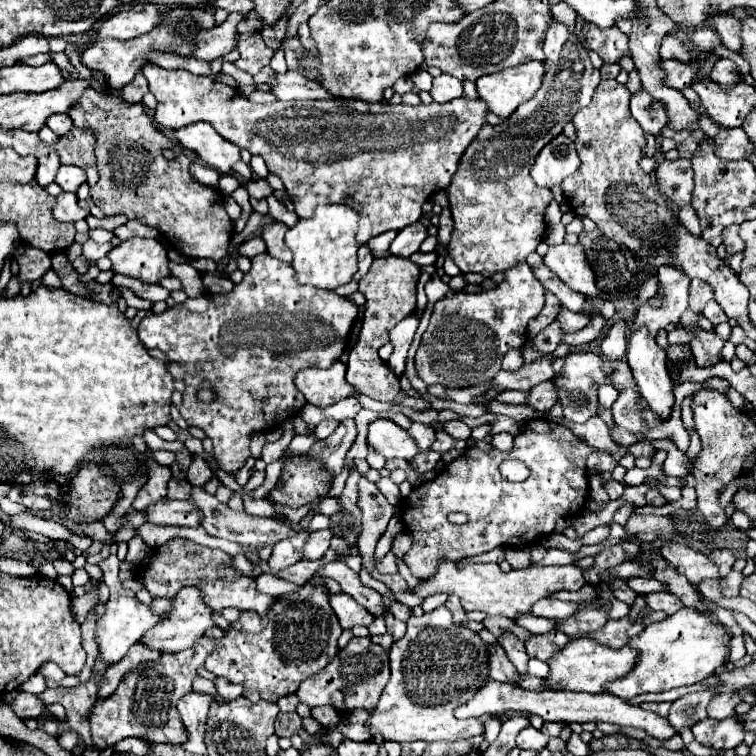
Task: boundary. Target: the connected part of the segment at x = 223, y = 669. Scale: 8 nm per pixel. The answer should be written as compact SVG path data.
M308 581L300 591L276 597L266 617L248 611L240 613L240 619L224 631L224 637L214 641L214 651L204 667L214 675L226 677L230 683L242 685L244 697L252 703L260 699L278 701L284 695L296 693L304 679L324 669L338 653L336 641L342 627L328 599L330 591L324 583Z

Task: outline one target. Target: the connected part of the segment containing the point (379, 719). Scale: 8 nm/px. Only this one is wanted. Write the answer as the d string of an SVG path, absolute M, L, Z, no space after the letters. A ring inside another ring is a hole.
M438 607L432 613L412 615L408 619L408 631L402 639L394 641L390 647L390 681L382 691L382 697L366 721L372 737L382 735L384 741L458 741L484 733L484 725L478 719L456 719L454 709L464 701L472 699L476 689L488 679L488 643L484 643L478 633L470 629L456 627L452 623L452 613L446 607Z

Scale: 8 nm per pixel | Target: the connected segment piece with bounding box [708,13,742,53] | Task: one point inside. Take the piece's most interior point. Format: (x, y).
(729, 28)

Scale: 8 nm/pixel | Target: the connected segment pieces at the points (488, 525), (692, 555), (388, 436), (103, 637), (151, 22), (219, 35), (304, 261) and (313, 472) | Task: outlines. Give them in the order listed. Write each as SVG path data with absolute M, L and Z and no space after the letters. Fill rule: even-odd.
M542 419L526 423L514 441L512 453L498 449L486 453L480 447L466 451L434 481L422 483L402 501L402 521L414 539L412 549L404 555L404 563L414 577L426 579L436 573L440 559L462 561L496 547L520 547L550 535L558 519L574 517L586 505L586 457L590 451L592 447L570 429ZM506 459L524 461L530 469L530 477L522 483L503 479L500 463ZM452 511L466 513L468 523L454 527L448 521L448 513Z
M664 543L660 547L660 553L666 561L676 565L676 569L684 573L692 585L698 585L702 579L720 579L716 565L708 561L704 553L698 553L684 543Z
M384 419L370 423L368 443L372 447L376 447L376 451L382 453L386 459L398 457L398 459L410 461L418 453L416 441L410 437L410 433L402 427L398 427L396 423L384 421Z
M110 554L106 559L101 561L98 566L103 572L103 582L110 587L110 599L108 599L108 603L106 603L104 615L102 615L102 617L98 619L98 623L96 623L96 643L98 643L98 651L100 651L100 657L102 657L104 665L114 665L114 663L118 663L118 661L126 655L126 651L128 651L152 625L156 625L164 615L154 615L148 605L138 603L138 599L136 599L136 595L134 595L132 591L122 589L118 577L120 561L116 555Z
M154 5L144 7L140 13L116 13L102 21L102 27L98 35L102 39L118 39L118 41L128 41L132 37L140 37L148 31L152 31L160 23L160 11L156 11Z
M230 13L222 25L212 29L200 29L200 33L196 33L196 39L192 41L196 45L192 57L210 63L218 57L224 57L228 51L236 49L236 37L238 37L236 25L240 21L242 21L240 13Z
M322 205L314 217L300 219L300 223L286 233L286 245L294 253L292 267L300 285L312 285L318 289L336 289L352 281L358 271L358 213L346 205Z
M292 455L284 465L280 483L268 495L266 501L286 507L302 507L316 499L328 497L332 489L332 477L320 461L312 461L306 455Z

